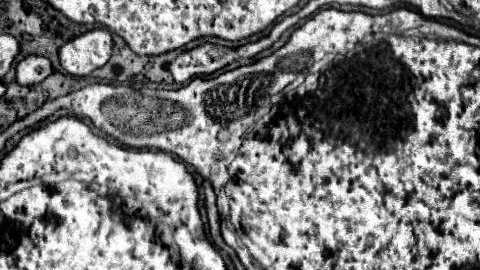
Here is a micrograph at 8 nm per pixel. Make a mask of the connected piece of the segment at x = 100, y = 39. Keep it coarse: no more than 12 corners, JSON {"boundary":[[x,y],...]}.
{"boundary":[[90,30],[60,52],[62,68],[88,76],[112,54],[108,30]]}

